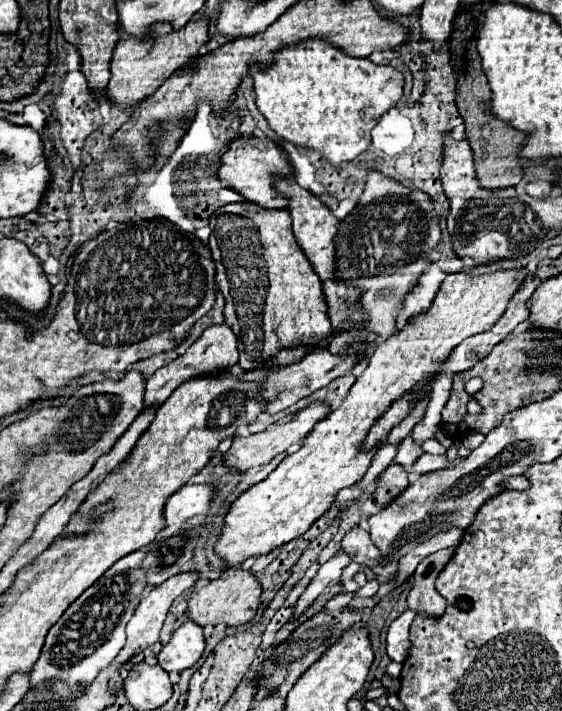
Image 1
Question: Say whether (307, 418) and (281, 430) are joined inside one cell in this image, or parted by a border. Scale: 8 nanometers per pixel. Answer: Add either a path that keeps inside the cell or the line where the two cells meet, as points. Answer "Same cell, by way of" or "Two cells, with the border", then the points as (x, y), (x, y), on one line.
Same cell, by way of (296, 425)

